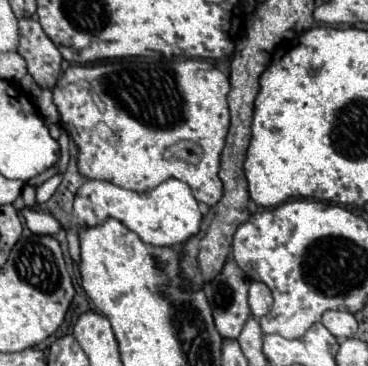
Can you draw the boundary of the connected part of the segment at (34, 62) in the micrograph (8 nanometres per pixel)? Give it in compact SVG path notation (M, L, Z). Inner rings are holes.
M33 18L19 20L17 52L27 60L27 70L41 88L53 88L61 72L61 52Z

